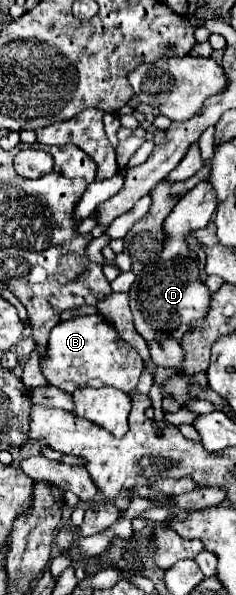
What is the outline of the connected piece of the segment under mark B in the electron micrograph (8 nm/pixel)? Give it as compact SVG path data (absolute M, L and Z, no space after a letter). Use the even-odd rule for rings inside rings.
M99 314L77 316L67 322L59 322L49 336L47 360L41 364L47 382L73 394L77 388L101 388L113 386L121 392L131 394L137 388L143 360L137 350L127 344L117 330Z

